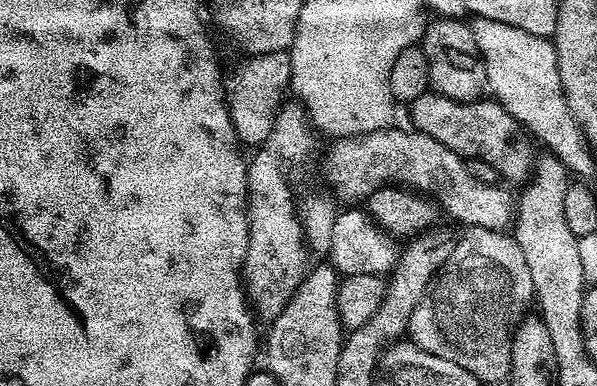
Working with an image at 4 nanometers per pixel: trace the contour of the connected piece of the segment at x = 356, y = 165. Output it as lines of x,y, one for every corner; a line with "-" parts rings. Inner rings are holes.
397,127
380,128
362,136
343,136
330,143
333,145
325,152
321,172
325,175
324,187
338,201
346,200
346,205
353,206
358,203
356,200
368,201
369,196
381,188
404,186
425,198
432,198
440,211
442,208
463,226
498,230
510,227
515,216
515,200
512,195
509,197
508,187
479,182
465,157
455,154
455,150
447,150
443,142
435,142
435,138
427,138
422,132
404,132

